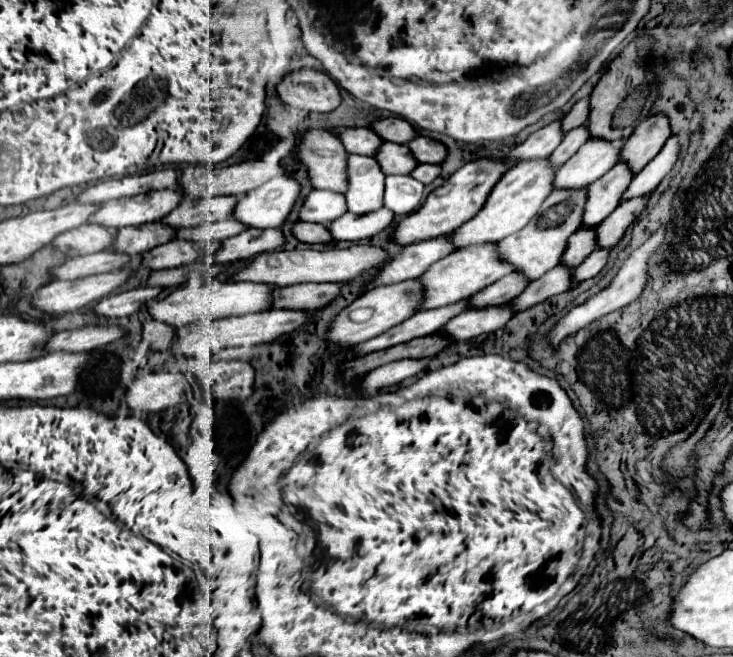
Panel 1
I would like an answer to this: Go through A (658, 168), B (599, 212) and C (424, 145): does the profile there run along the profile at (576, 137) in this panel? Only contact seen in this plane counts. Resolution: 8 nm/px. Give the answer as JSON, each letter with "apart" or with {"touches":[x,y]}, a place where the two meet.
{"A":"apart","B":"apart","C":"apart"}

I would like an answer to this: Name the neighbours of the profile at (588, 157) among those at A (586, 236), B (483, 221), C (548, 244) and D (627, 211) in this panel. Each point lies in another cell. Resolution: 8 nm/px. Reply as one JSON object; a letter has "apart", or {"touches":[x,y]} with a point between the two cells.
{"A":"apart","B":{"touches":[552,181]},"C":{"touches":[570,189]},"D":"apart"}

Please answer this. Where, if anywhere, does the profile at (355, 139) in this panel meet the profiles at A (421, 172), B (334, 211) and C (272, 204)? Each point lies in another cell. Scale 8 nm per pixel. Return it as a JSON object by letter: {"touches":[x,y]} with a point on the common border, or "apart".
{"A":"apart","B":"apart","C":"apart"}

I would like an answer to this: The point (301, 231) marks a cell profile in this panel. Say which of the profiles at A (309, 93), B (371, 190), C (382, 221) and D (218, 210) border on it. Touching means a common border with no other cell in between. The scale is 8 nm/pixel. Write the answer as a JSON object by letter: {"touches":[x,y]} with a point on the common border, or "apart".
{"A":"apart","B":"apart","C":{"touches":[329,233]},"D":"apart"}

